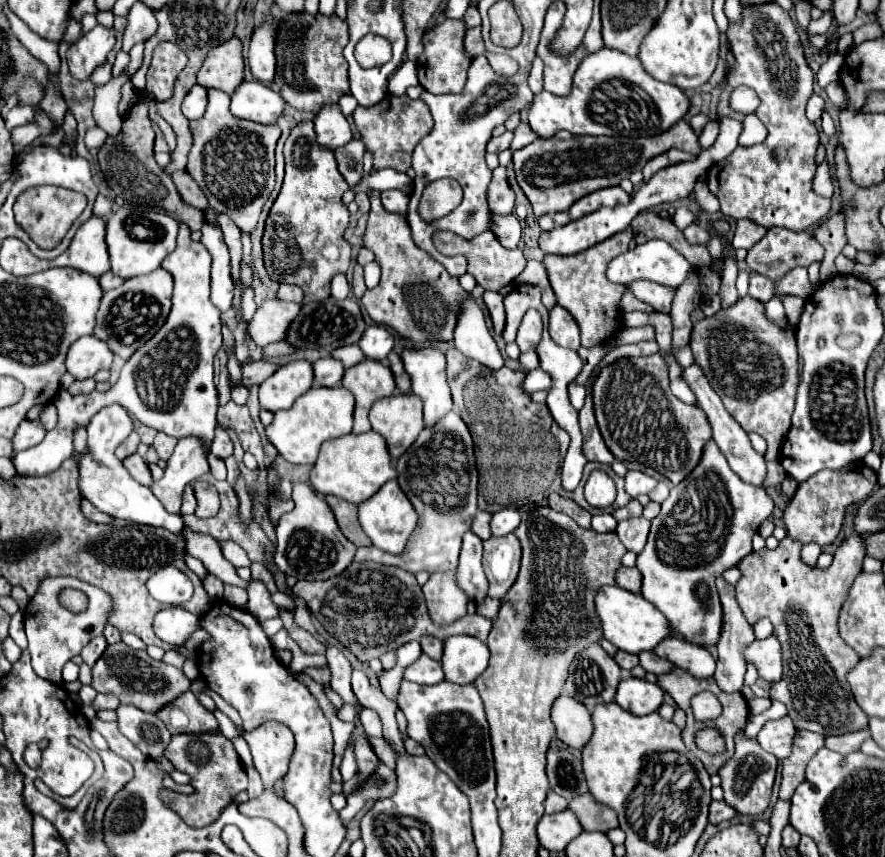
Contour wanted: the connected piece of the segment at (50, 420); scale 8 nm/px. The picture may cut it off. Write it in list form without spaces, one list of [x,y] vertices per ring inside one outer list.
[[[53,403],[43,405],[43,411],[41,411],[41,417],[39,419],[45,425],[45,429],[51,431],[57,425],[57,409],[55,409],[55,405]]]

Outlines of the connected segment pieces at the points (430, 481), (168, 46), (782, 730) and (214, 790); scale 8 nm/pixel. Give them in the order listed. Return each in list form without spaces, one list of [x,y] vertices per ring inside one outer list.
[[[451,411],[443,421],[425,427],[417,441],[397,461],[399,487],[415,507],[419,521],[409,537],[403,555],[389,555],[375,547],[359,547],[355,561],[375,561],[381,565],[403,567],[405,571],[453,571],[461,549],[461,537],[469,531],[469,521],[477,513],[477,467],[473,455],[473,441],[467,425],[459,413]]]
[[[163,41],[155,47],[151,67],[147,71],[147,83],[155,83],[155,87],[147,85],[147,89],[155,95],[157,101],[165,101],[167,97],[171,97],[173,81],[185,65],[187,55],[179,49],[179,45]]]
[[[789,717],[779,719],[779,721],[767,721],[763,725],[763,729],[757,735],[759,745],[773,753],[779,761],[783,761],[785,757],[791,755],[791,745],[793,745],[793,737],[795,737],[795,725]]]
[[[183,733],[183,735],[173,735],[169,747],[165,749],[165,757],[173,761],[175,769],[191,775],[191,785],[195,787],[193,795],[182,796],[175,792],[166,792],[166,789],[160,793],[161,800],[165,805],[169,805],[183,821],[191,827],[205,827],[211,821],[219,817],[219,809],[223,805],[231,803],[233,797],[239,791],[247,789],[247,773],[245,767],[233,747],[233,743],[223,737],[223,733]]]

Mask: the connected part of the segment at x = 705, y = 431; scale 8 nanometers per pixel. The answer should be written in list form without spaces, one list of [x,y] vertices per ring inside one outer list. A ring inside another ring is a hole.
[[[659,353],[651,357],[623,357],[607,367],[601,367],[591,383],[591,395],[599,431],[605,439],[605,445],[617,459],[653,467],[675,485],[683,481],[683,477],[687,477],[691,469],[695,469],[701,457],[701,449],[711,437],[711,425],[707,417],[703,417],[703,411],[699,407],[685,405],[671,393],[667,365],[663,357],[659,357]]]

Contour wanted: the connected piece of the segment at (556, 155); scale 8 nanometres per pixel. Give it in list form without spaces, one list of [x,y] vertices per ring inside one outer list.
[[[683,119],[677,121],[665,133],[655,137],[577,137],[577,139],[537,139],[531,145],[513,151],[513,163],[517,173],[517,183],[521,185],[523,193],[527,195],[533,213],[553,215],[559,211],[567,211],[577,199],[605,187],[615,187],[623,177],[629,177],[633,171],[641,169],[645,161],[651,157],[665,153],[667,149],[681,149],[691,155],[701,153],[701,145],[689,123]]]

